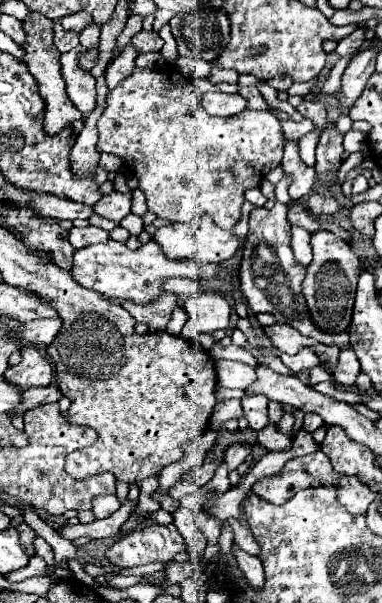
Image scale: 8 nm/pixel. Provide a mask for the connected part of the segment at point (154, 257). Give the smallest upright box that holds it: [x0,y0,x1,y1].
[72,240,218,304]

